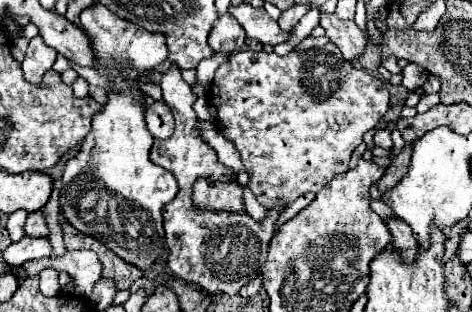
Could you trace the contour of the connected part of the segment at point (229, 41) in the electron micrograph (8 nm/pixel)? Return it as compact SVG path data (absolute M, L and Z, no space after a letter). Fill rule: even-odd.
M220 16L208 36L208 44L214 52L238 52L244 46L244 30L242 26L230 16Z

